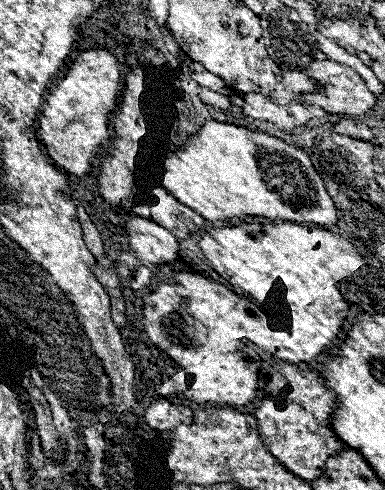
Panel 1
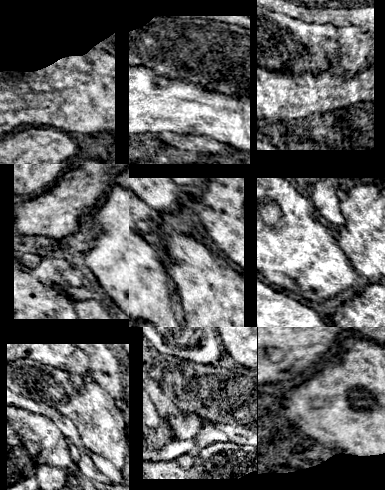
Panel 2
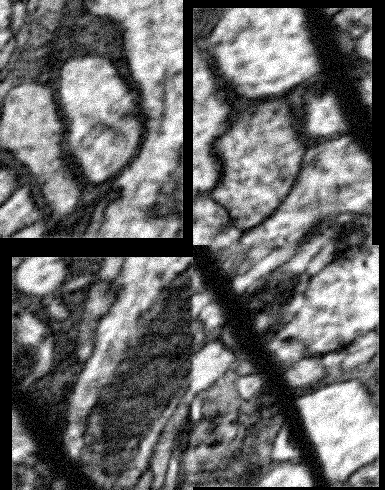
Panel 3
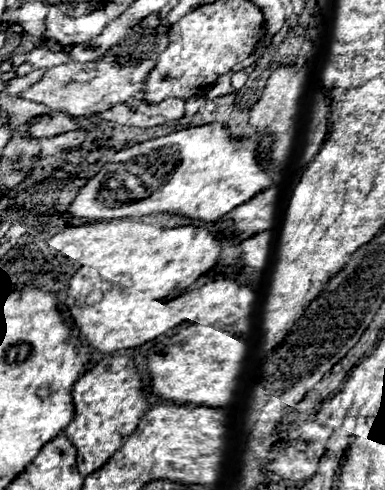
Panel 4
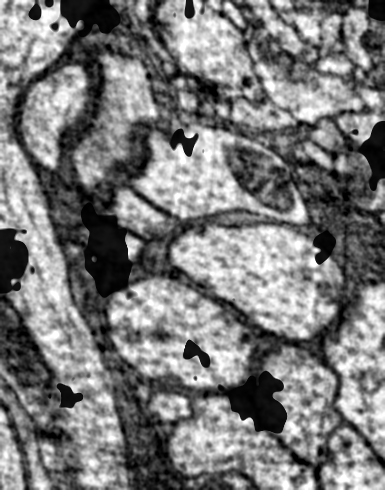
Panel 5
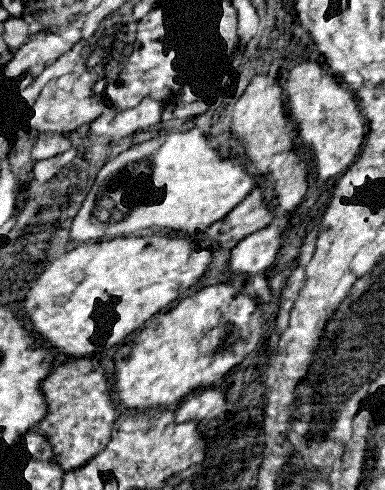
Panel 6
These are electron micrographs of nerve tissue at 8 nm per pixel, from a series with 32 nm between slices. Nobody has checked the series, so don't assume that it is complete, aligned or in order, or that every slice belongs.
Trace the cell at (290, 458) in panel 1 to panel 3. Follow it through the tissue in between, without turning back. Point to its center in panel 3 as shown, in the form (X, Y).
(259, 166)

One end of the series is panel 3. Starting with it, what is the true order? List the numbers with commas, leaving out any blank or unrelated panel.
3, 1, 6, 2, 4, 5

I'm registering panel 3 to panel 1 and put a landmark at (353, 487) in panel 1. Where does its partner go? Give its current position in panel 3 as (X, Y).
(204, 231)

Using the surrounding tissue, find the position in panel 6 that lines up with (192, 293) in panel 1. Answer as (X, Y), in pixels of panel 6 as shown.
(211, 305)

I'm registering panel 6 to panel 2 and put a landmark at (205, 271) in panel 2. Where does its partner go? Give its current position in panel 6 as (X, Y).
(181, 270)

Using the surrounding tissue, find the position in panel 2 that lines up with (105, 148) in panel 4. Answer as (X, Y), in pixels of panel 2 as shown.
(154, 357)

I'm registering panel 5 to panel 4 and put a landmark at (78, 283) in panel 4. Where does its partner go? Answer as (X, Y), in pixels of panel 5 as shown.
(341, 276)

